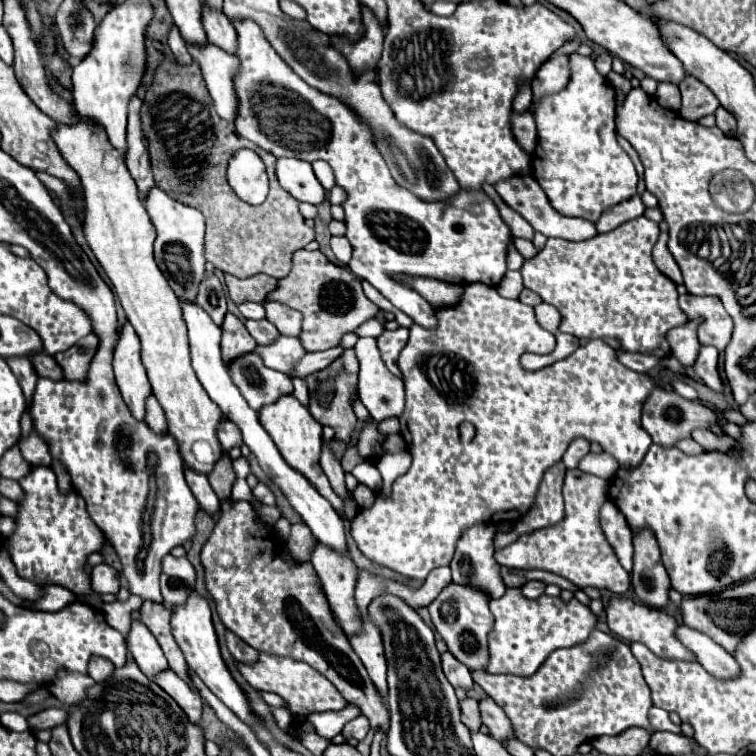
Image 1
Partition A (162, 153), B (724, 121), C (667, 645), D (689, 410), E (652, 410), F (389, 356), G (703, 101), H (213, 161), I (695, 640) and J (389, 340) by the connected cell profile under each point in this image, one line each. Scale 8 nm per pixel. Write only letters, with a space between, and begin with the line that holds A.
A H
B
C
D E
F J
G
I

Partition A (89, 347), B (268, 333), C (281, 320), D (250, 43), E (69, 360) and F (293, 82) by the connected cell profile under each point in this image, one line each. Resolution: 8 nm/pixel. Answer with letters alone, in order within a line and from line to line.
A E
B
C
D F

